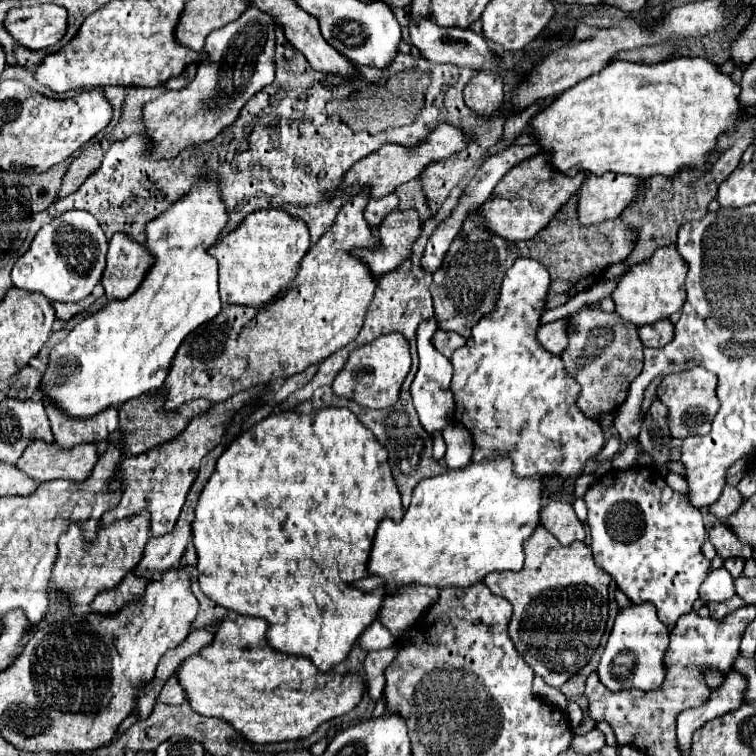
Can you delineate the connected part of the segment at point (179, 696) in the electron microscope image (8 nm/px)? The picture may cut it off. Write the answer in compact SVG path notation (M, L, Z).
M171 677L171 679L163 685L163 689L161 689L157 701L171 703L171 705L181 705L181 703L185 701L185 691L179 689L179 683L177 683L175 677Z

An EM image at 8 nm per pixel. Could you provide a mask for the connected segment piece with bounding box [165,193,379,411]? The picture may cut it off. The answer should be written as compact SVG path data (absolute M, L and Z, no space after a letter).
M363 193L343 203L331 229L303 257L295 281L275 301L261 307L223 305L215 321L207 321L207 325L201 325L199 329L195 329L195 333L189 333L183 339L183 345L177 349L165 381L165 387L169 389L169 397L165 401L167 411L177 409L179 405L199 397L211 403L221 403L239 391L265 385L269 381L287 379L295 373L305 371L309 365L327 359L329 355L333 355L337 349L345 347L359 335L359 327L363 327L369 303L377 287L377 279L367 269L367 265L363 265L363 261L351 255L351 251L379 247L379 239L375 237L371 225L363 217L365 205L367 197L363 197Z

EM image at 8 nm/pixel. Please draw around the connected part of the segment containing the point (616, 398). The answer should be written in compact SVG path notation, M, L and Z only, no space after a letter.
M581 307L565 317L569 345L561 359L565 371L583 387L577 405L587 417L617 409L629 391L631 381L643 369L643 343L639 343L637 327L629 321L619 321L617 313L607 313L595 307Z

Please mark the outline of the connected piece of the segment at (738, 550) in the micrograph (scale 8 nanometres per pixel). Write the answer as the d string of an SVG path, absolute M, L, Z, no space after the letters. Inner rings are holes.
M723 523L715 525L711 531L709 531L709 541L713 543L715 551L717 551L717 557L721 559L729 559L729 557L743 557L743 559L749 559L753 555L751 547L741 543L733 531L729 527L725 527Z

